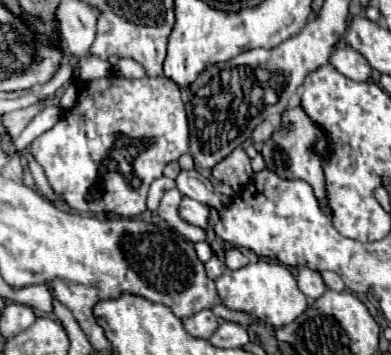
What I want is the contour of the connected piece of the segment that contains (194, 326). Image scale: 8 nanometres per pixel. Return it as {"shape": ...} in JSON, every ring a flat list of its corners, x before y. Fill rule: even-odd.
{"shape":[[202,309,202,311,194,313,192,317,186,317,182,323,192,337,208,339,214,333,214,329,218,327,218,317,210,309]]}

